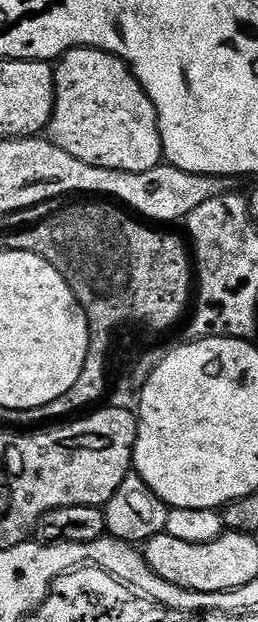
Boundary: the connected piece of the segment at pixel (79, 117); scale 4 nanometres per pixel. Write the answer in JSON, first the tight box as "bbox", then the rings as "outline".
{"bbox":[48,48,162,174],"outline":[[[78,48],[61,55],[55,66],[55,73],[58,77],[57,99],[49,121],[48,141],[63,148],[63,152],[83,160],[83,164],[108,170],[138,174],[151,172],[151,168],[162,165],[161,137],[155,104],[151,104],[147,92],[143,92],[139,80],[124,60],[105,50]]]}

